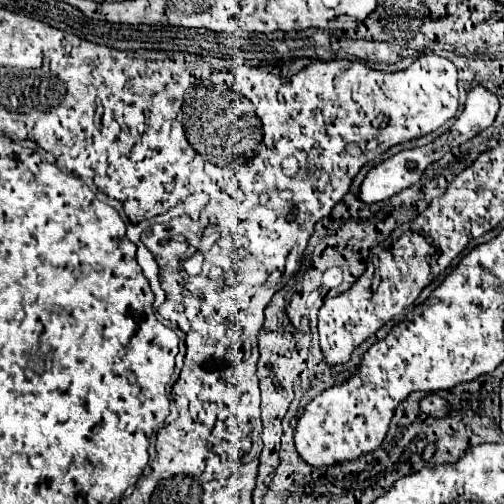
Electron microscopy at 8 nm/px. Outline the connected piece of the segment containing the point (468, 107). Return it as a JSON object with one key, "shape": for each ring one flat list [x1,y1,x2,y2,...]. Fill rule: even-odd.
{"shape":[[481,85,473,87,467,95,463,113,459,115,455,125,449,129,449,133,441,137,443,147,455,147,473,139,495,121,497,111,499,111,497,97]]}

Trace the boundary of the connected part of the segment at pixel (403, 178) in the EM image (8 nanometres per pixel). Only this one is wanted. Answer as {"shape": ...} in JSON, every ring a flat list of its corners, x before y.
{"shape":[[421,147,401,151,383,163,375,165,359,189,359,199,367,205,385,201,395,193,411,187,423,175,423,171,431,164,429,158,421,151]]}

